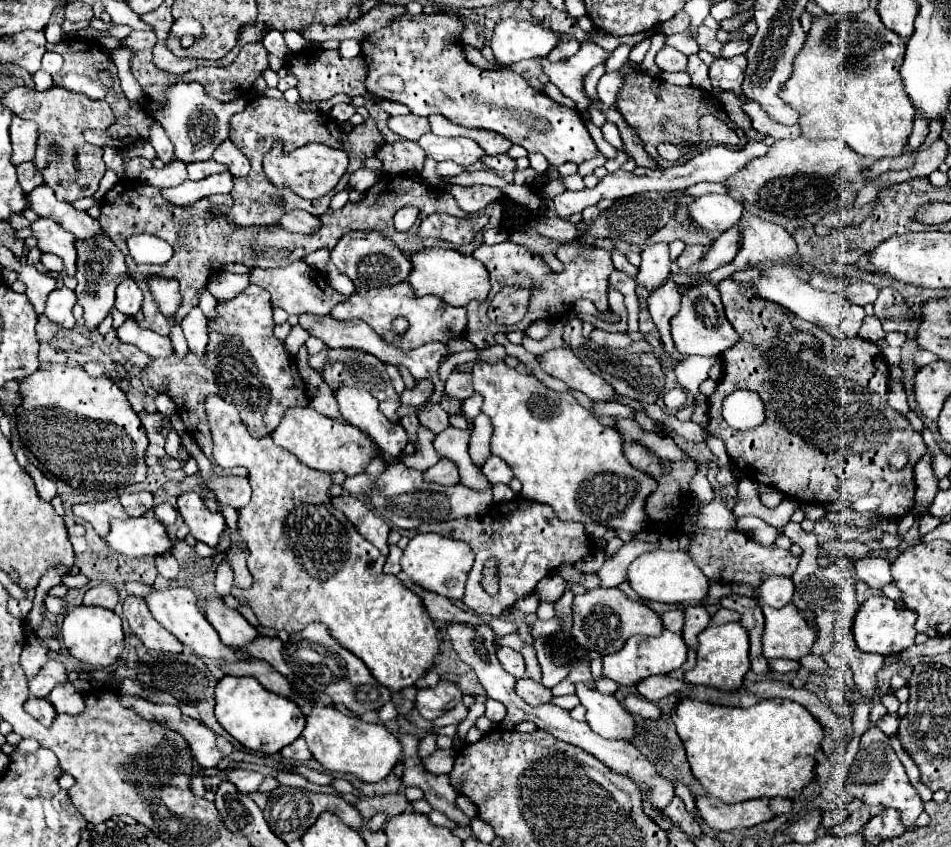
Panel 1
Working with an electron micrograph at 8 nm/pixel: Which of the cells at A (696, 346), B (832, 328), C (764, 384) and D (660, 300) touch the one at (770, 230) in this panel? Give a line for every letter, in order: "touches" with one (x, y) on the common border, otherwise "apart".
A: touches (700, 284)
B: touches (777, 262)
C: touches (722, 280)
D: touches (675, 282)

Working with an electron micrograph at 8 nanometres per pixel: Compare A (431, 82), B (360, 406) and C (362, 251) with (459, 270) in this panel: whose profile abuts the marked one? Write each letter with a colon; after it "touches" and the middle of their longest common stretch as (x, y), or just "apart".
A: apart
B: apart
C: touches (410, 264)

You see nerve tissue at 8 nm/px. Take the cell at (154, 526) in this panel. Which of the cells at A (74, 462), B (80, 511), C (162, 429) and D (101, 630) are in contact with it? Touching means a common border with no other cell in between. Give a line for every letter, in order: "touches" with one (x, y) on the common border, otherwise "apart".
A: apart
B: touches (114, 517)
C: apart
D: apart

